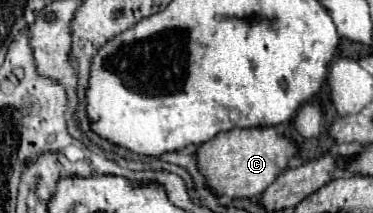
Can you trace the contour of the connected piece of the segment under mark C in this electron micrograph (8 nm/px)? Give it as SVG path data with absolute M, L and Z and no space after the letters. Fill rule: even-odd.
M274 127L232 129L228 133L218 133L210 141L202 143L196 149L196 165L204 175L208 189L218 197L258 197L276 179L276 175L286 169L296 151L296 143L278 135Z

